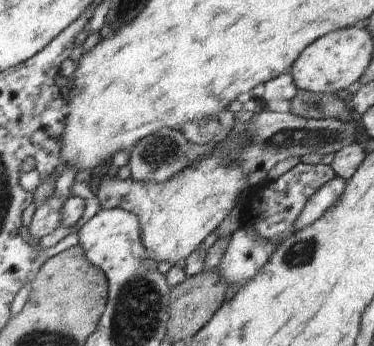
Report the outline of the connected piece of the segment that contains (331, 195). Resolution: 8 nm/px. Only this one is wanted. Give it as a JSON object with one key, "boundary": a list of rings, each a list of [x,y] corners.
{"boundary":[[[335,176],[331,181],[328,181],[317,190],[315,195],[311,195],[309,201],[303,207],[303,211],[297,215],[295,223],[293,223],[293,231],[297,232],[303,227],[315,223],[323,213],[337,203],[339,195],[343,195],[345,191],[346,180],[343,178]]]}

